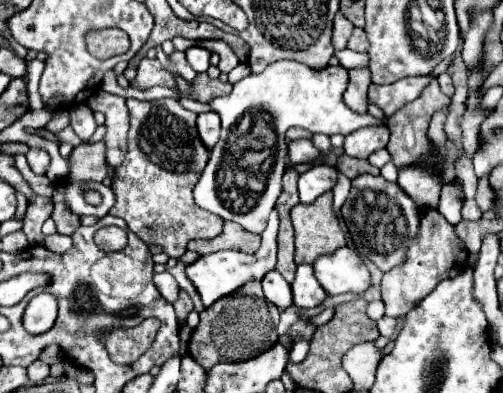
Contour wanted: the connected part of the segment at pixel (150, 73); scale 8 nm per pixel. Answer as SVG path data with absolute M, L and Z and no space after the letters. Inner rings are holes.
M144 58L138 66L138 76L136 76L136 80L130 82L130 86L138 88L138 90L148 90L154 86L174 88L176 82L174 82L174 76L168 70L164 70L158 60Z

